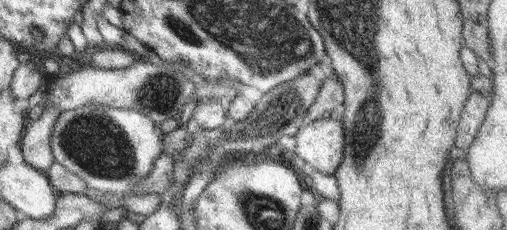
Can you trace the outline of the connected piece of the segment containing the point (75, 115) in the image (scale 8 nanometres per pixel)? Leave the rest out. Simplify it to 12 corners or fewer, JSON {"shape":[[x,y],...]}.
{"shape":[[86,103],[62,111],[54,160],[90,189],[134,194],[162,155],[158,123]]}

